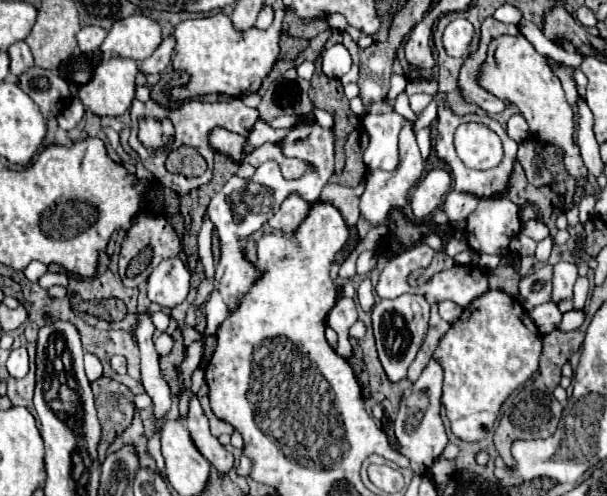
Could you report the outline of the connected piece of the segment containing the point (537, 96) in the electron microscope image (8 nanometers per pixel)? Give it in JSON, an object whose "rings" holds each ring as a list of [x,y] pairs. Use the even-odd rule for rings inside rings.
{"rings":[[[502,35],[488,47],[488,59],[482,67],[480,83],[496,97],[514,103],[520,109],[520,113],[524,115],[524,119],[528,121],[530,133],[538,139],[548,141],[558,151],[558,155],[562,157],[562,161],[566,165],[566,171],[576,181],[572,207],[566,211],[566,219],[570,225],[578,225],[578,205],[580,205],[582,197],[586,197],[586,183],[588,183],[590,175],[580,157],[580,149],[574,141],[574,111],[566,103],[560,79],[554,75],[548,61],[536,53],[536,49],[530,45],[530,41],[526,37]],[[492,61],[496,61],[494,67],[492,67]]]}

